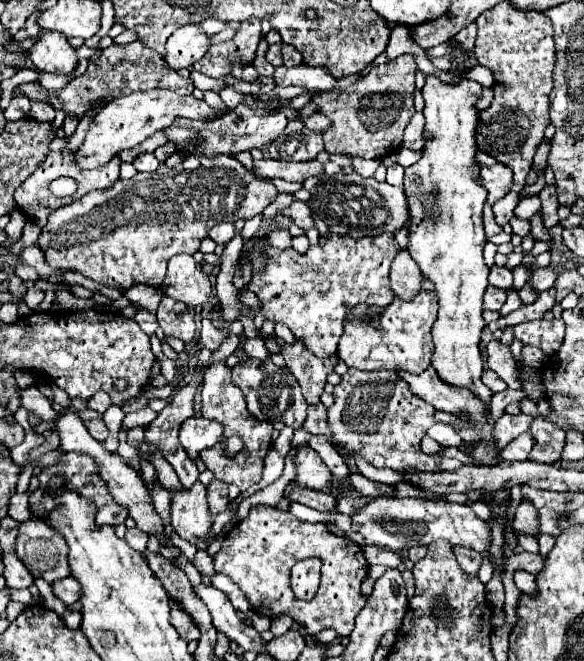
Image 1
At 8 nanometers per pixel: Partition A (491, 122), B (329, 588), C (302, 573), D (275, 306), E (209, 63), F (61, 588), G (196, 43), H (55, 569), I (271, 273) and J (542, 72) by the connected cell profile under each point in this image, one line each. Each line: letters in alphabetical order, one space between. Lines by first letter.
A J
B
C
D I
E
F
G
H

